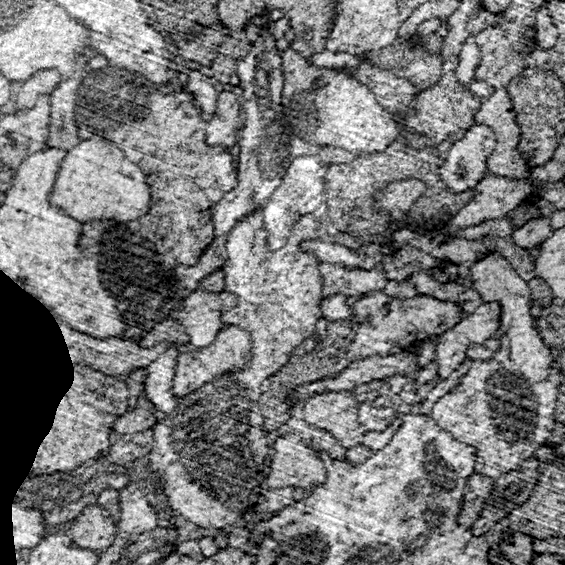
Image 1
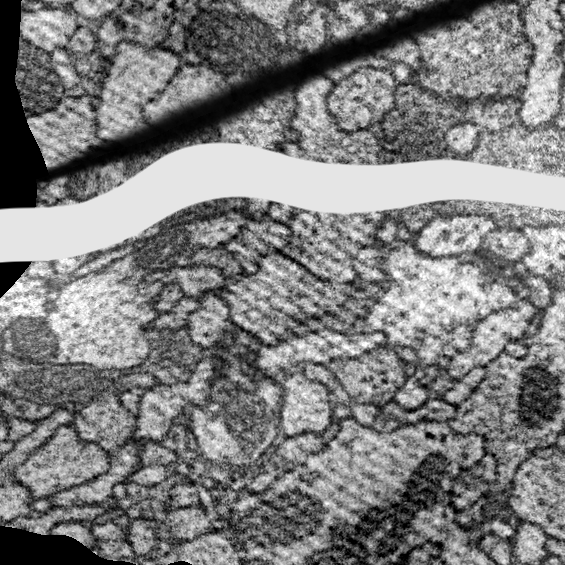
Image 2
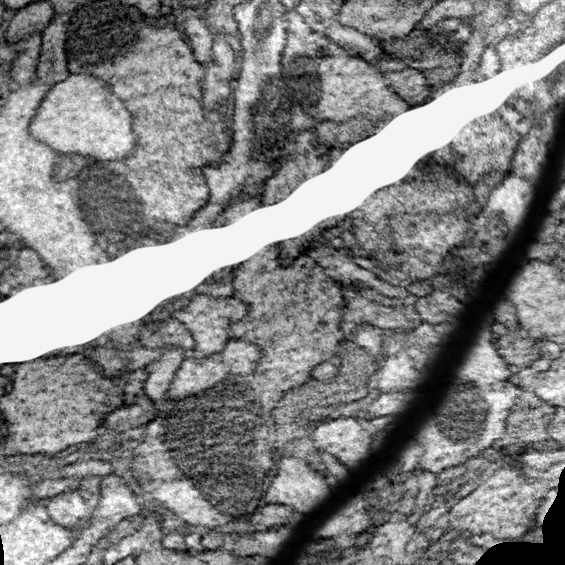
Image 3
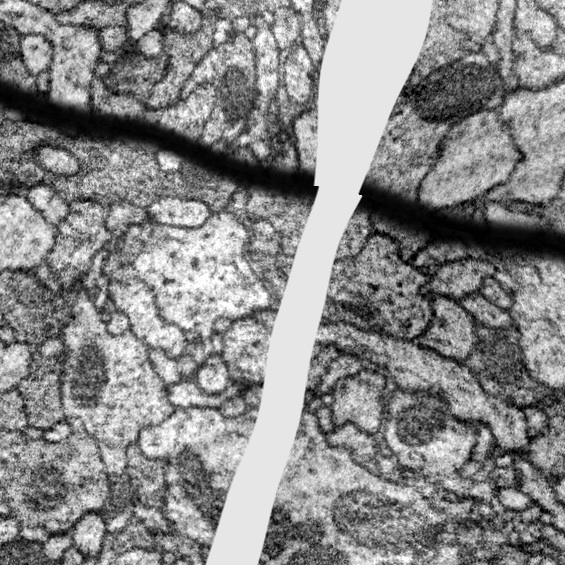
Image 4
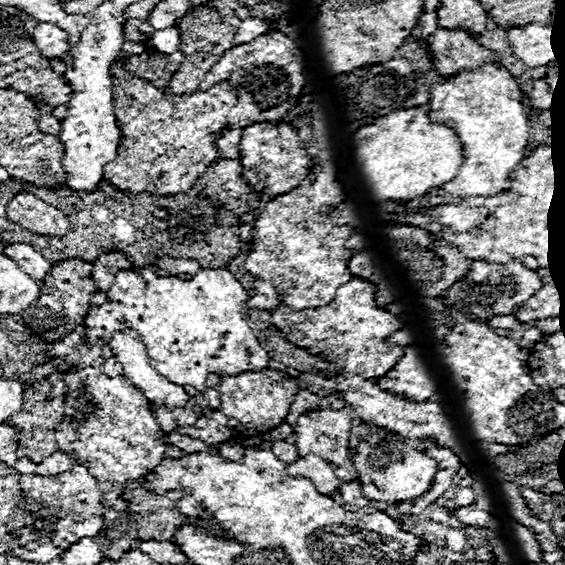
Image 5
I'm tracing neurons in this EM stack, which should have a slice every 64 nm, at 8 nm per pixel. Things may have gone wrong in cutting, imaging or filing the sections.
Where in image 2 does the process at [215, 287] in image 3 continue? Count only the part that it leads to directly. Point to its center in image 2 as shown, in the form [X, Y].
[278, 212]

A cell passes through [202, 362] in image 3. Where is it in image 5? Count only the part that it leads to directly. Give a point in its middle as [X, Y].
[353, 334]

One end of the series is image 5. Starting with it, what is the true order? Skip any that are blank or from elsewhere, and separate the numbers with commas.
5, 4, 2, 1, 3

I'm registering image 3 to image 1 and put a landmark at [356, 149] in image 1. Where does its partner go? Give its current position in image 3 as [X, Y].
[361, 129]

